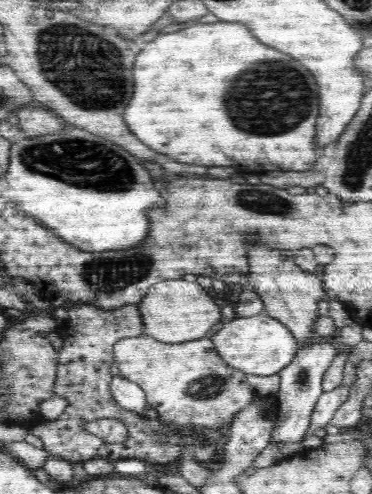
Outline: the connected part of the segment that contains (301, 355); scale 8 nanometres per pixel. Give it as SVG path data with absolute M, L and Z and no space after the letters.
M316 341L311 344L303 344L297 349L294 361L288 367L280 371L280 390L274 399L278 403L276 421L272 429L272 443L269 445L300 444L308 434L311 425L311 415L325 393L323 391L323 378L336 358L334 344L326 341Z

